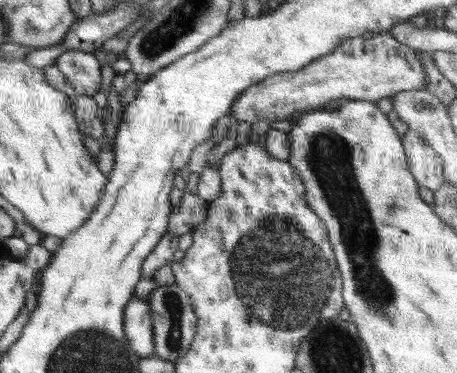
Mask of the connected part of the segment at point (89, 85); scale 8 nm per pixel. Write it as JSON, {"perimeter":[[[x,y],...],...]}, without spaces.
{"perimeter":[[[68,50],[56,58],[55,65],[79,94],[93,97],[99,92],[101,70],[95,53]]]}

